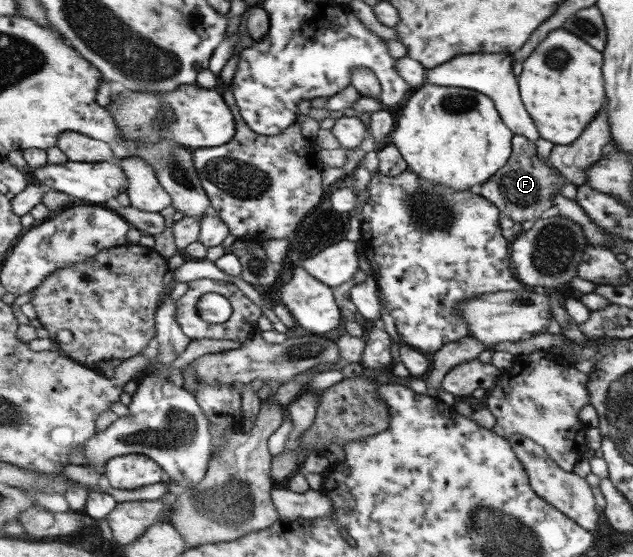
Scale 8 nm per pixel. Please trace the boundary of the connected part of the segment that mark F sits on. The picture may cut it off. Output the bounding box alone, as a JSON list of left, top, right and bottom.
[475,135,566,225]

